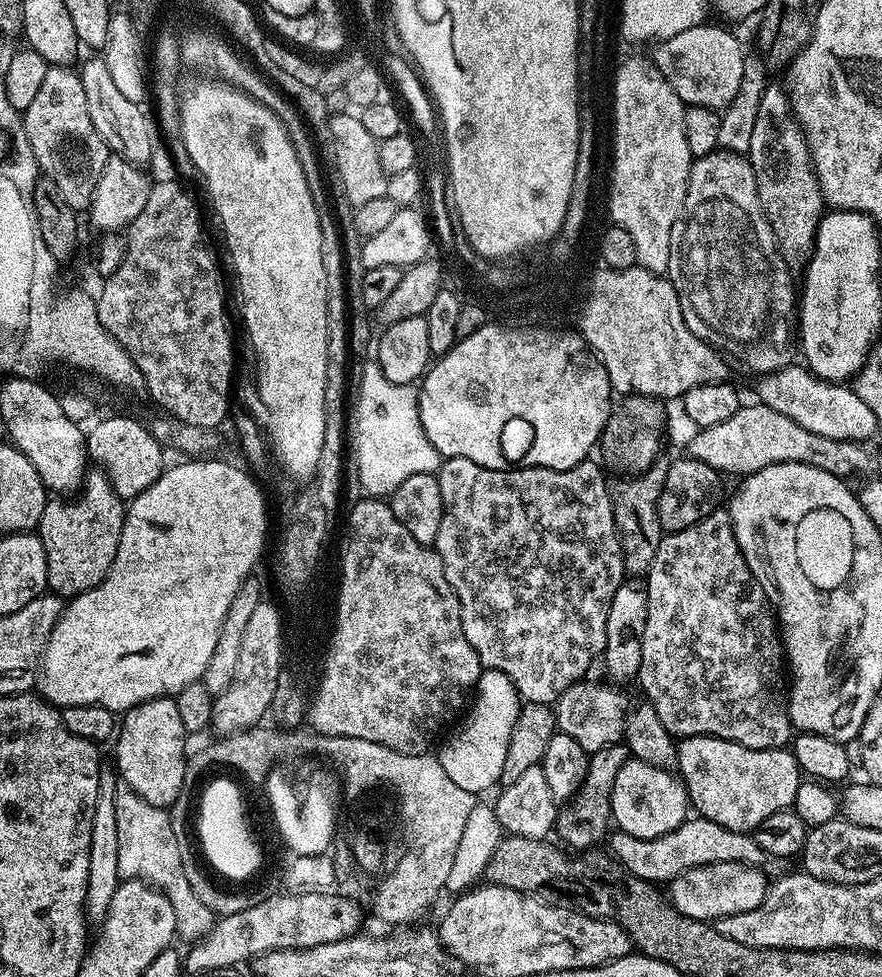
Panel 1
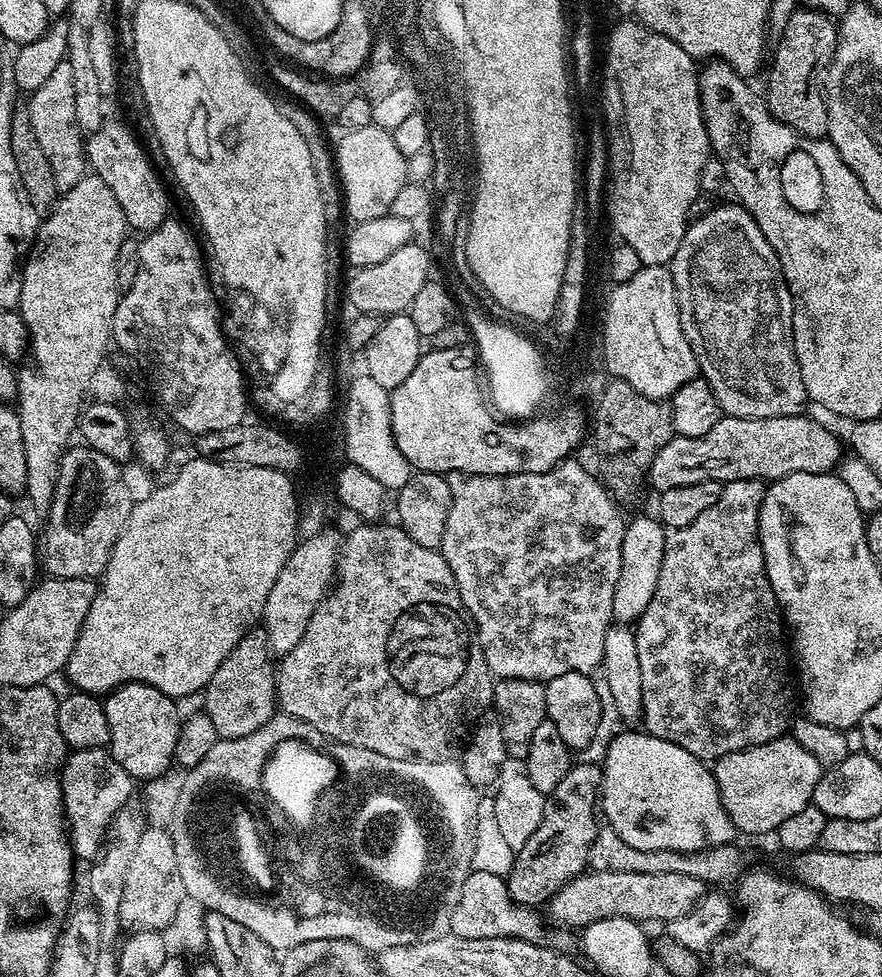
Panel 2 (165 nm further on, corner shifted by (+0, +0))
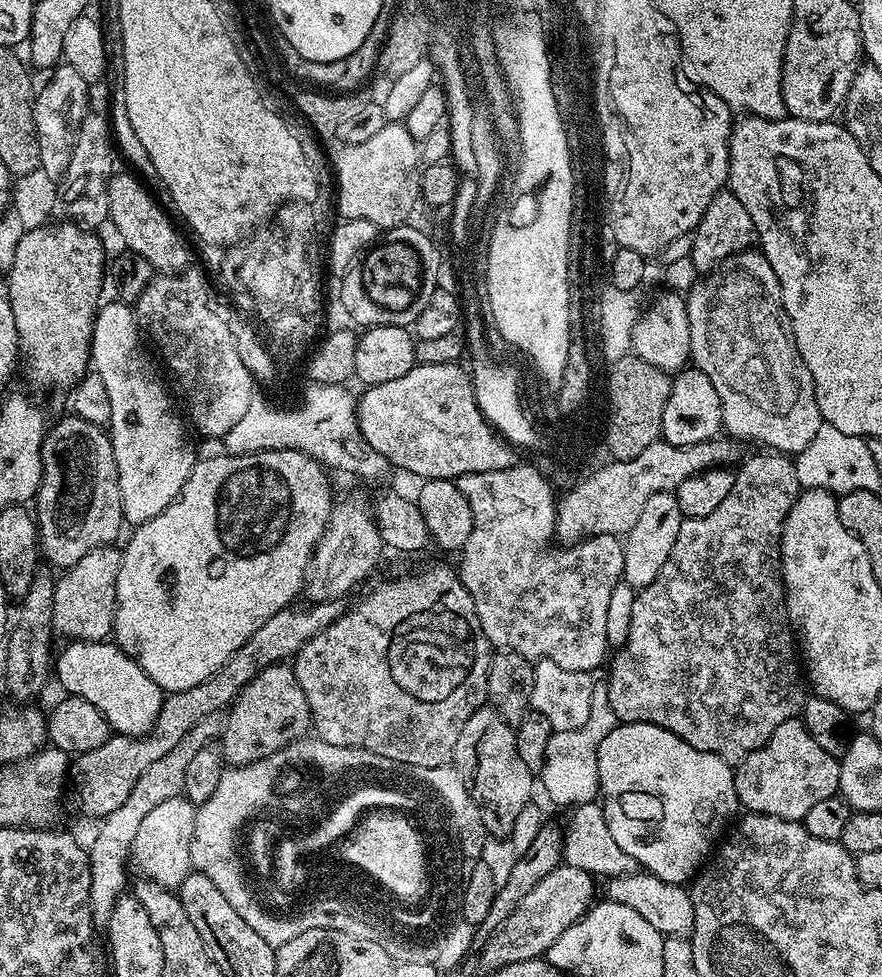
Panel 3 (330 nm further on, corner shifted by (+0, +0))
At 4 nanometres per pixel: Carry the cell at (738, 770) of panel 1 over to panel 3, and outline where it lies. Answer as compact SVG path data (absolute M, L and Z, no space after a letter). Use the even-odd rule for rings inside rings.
M793 718L782 722L774 734L758 750L746 754L746 758L735 765L736 773L736 798L741 809L757 816L773 816L783 820L804 821L806 814L817 802L823 802L825 798L839 793L839 772L841 761L835 756L826 754L814 738L806 730L803 719Z

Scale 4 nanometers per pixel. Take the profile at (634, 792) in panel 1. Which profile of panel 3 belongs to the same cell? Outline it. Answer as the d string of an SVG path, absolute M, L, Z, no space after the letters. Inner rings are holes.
M617 723L598 745L598 778L610 838L614 838L643 871L662 878L662 882L687 885L713 855L718 841L725 835L724 827L733 823L732 815L738 812L733 765L709 752L694 750L690 742L657 724Z

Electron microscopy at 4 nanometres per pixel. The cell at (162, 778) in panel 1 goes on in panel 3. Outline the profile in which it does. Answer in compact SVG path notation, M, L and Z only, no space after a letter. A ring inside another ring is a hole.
M74 640L65 643L65 648L59 649L54 660L54 676L60 679L60 684L65 689L67 695L86 698L86 702L91 702L102 710L106 722L112 727L113 733L121 736L145 736L154 726L158 718L158 710L162 710L164 705L165 691L138 666L136 660L132 660L123 650L116 647L112 642L97 642L94 640Z

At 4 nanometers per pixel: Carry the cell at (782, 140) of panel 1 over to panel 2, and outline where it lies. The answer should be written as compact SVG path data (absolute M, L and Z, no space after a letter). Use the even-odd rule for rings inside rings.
M801 6L786 22L786 30L778 34L776 53L771 53L772 69L768 72L768 109L786 126L798 134L815 140L828 135L828 111L824 101L824 77L832 55L836 52L838 24L833 17L811 6Z

